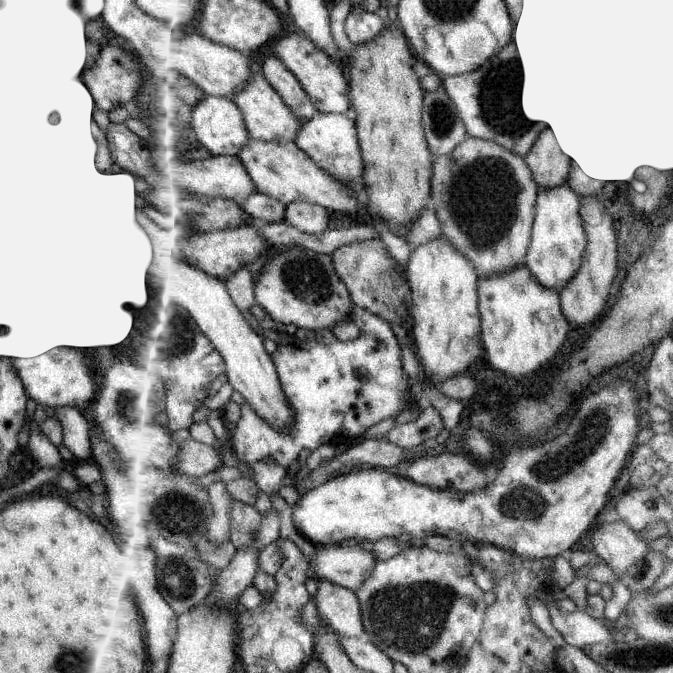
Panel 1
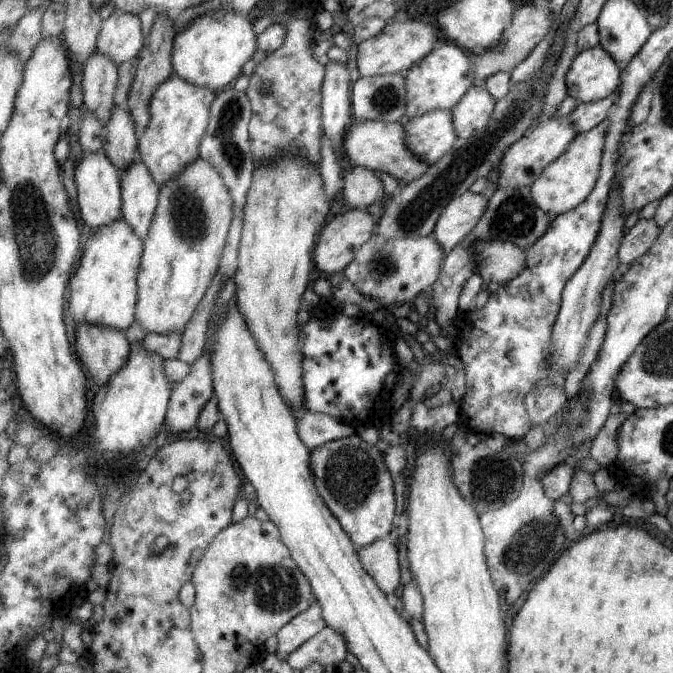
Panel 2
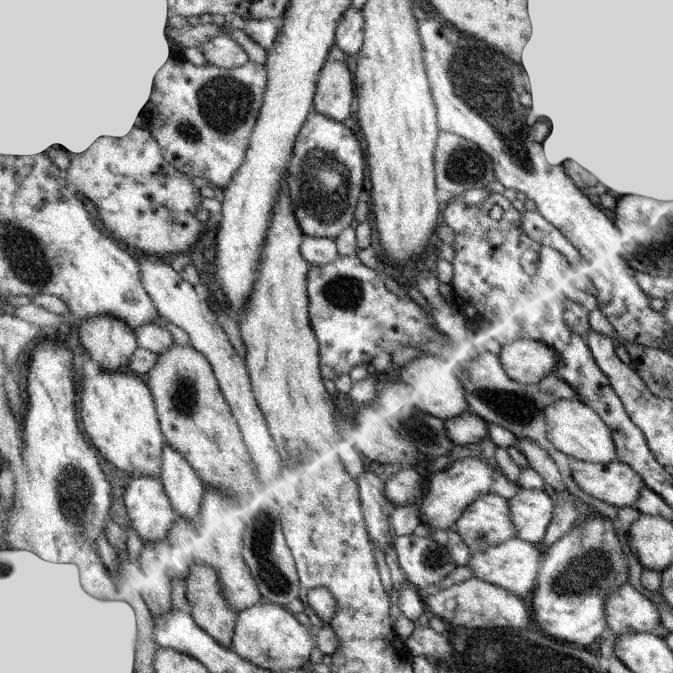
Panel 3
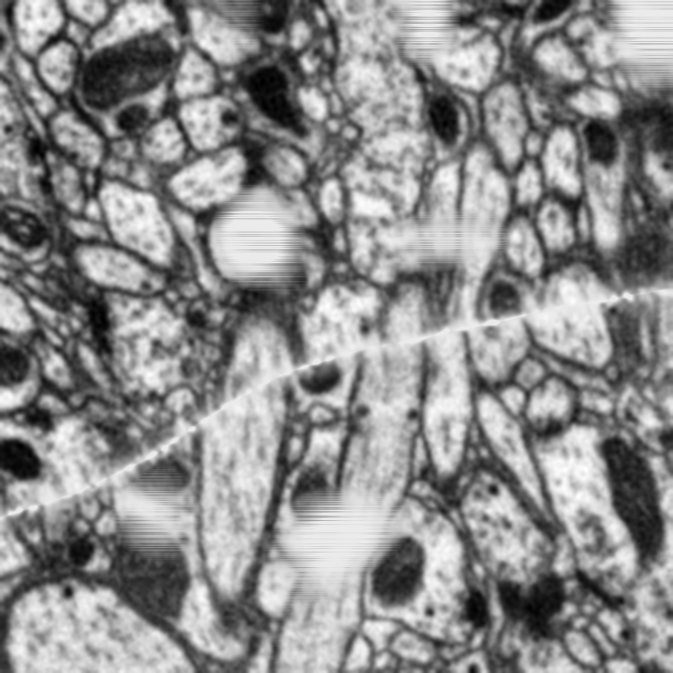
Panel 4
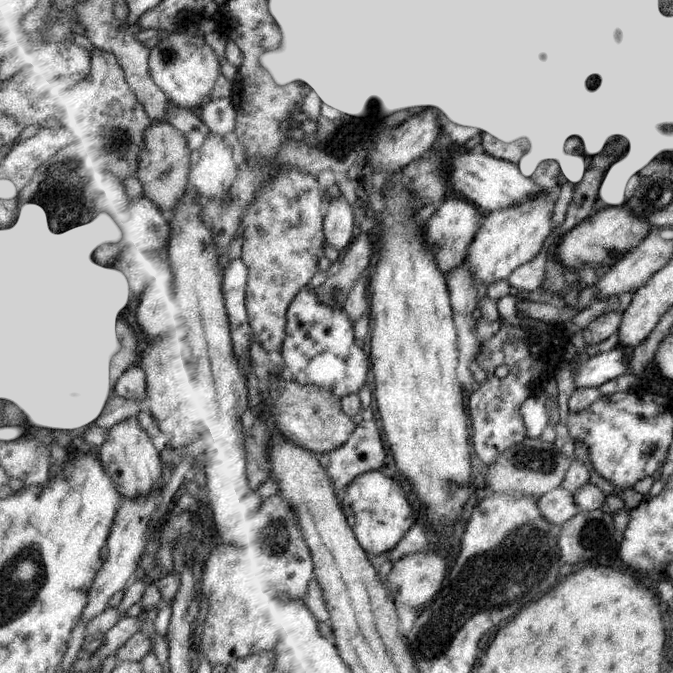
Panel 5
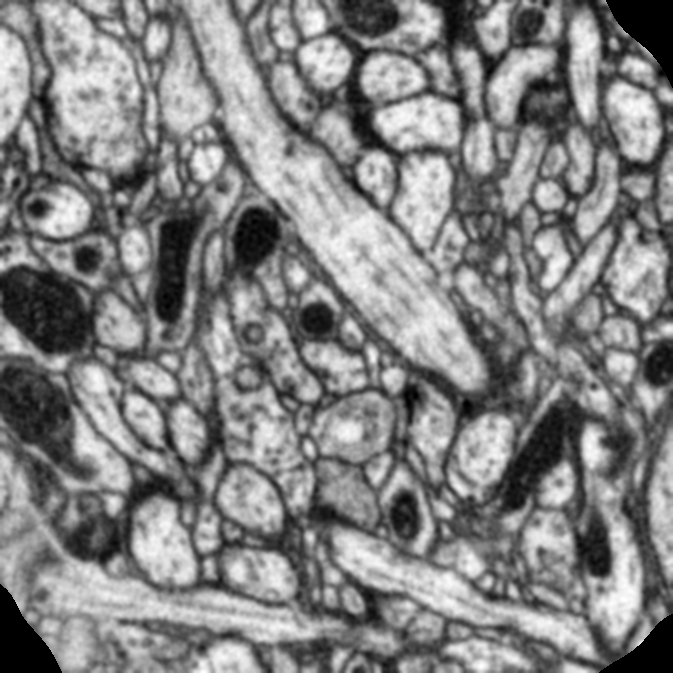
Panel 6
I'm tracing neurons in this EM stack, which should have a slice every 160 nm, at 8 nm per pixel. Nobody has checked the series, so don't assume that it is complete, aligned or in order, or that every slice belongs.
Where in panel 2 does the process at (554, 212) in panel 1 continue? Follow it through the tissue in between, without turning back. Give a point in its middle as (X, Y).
(105, 289)

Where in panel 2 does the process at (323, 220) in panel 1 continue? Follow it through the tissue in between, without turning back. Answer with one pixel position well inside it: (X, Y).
(362, 188)

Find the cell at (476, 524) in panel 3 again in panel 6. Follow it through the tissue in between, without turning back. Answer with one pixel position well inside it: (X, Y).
(324, 62)

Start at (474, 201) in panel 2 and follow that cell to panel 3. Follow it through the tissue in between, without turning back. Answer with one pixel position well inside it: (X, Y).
(467, 428)

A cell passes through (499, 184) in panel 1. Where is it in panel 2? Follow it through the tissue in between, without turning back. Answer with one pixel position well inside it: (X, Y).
(186, 245)

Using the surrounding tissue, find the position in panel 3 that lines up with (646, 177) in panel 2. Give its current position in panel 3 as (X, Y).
(669, 418)

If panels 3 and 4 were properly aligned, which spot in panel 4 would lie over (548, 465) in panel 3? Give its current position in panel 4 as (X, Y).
(152, 171)

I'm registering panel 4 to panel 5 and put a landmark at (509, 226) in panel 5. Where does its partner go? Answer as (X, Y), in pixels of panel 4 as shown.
(162, 240)

